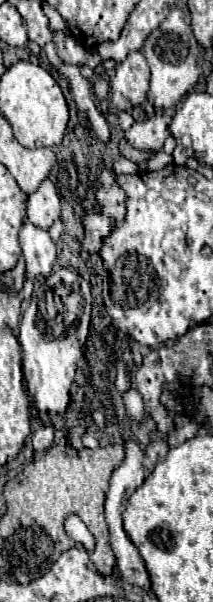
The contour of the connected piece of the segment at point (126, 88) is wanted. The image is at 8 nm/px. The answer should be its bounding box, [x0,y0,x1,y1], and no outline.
[110,52,150,110]

